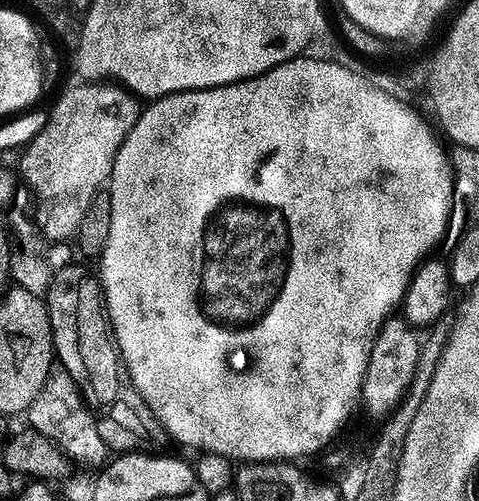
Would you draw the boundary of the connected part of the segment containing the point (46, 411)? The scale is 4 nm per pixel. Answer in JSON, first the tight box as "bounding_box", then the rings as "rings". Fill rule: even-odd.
{"bounding_box":[25,369,109,464],"rings":[[[52,369],[51,375],[45,380],[45,388],[37,392],[37,400],[33,400],[33,404],[25,412],[25,418],[31,421],[28,422],[30,429],[53,440],[68,457],[77,458],[81,462],[99,462],[98,464],[108,461],[109,451],[105,440],[101,440],[98,435],[95,415],[67,370]]]}

